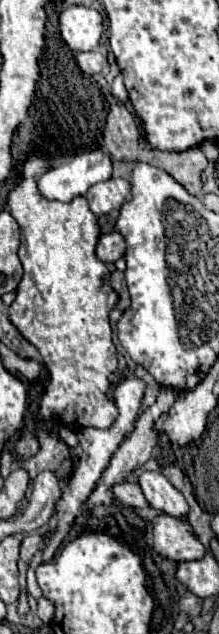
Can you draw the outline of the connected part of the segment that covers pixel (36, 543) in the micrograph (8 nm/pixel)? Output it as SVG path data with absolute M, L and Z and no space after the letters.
M28 534L22 544L20 544L20 560L18 560L18 570L20 570L20 588L26 594L26 570L30 564L30 558L44 548L44 536L40 534Z

